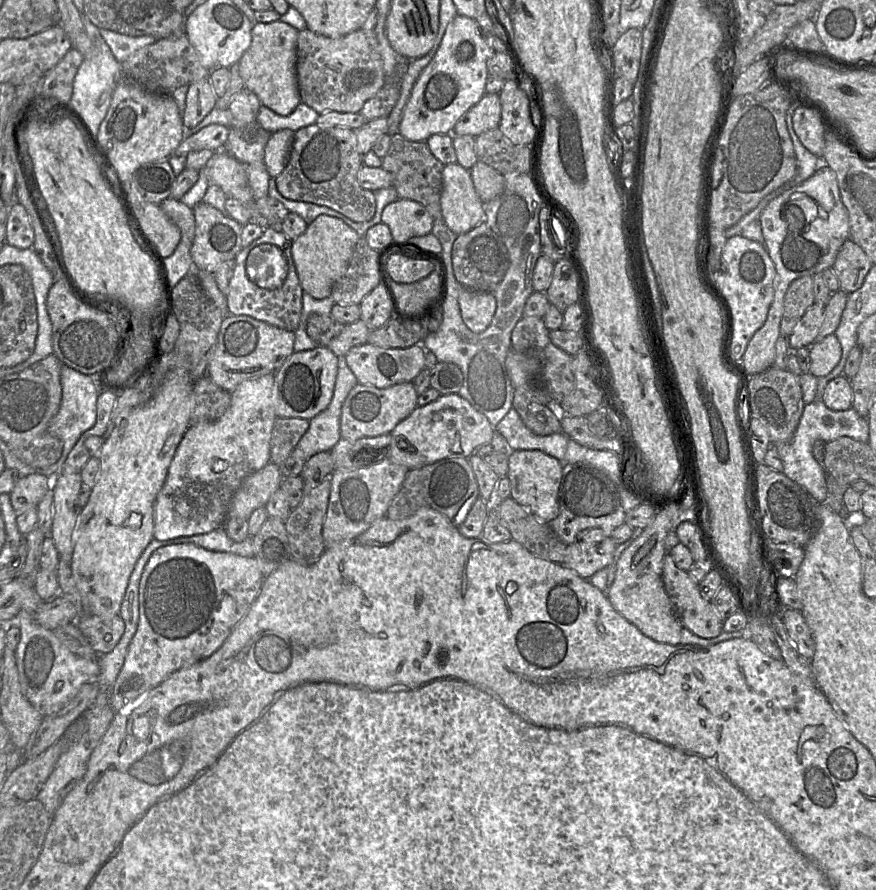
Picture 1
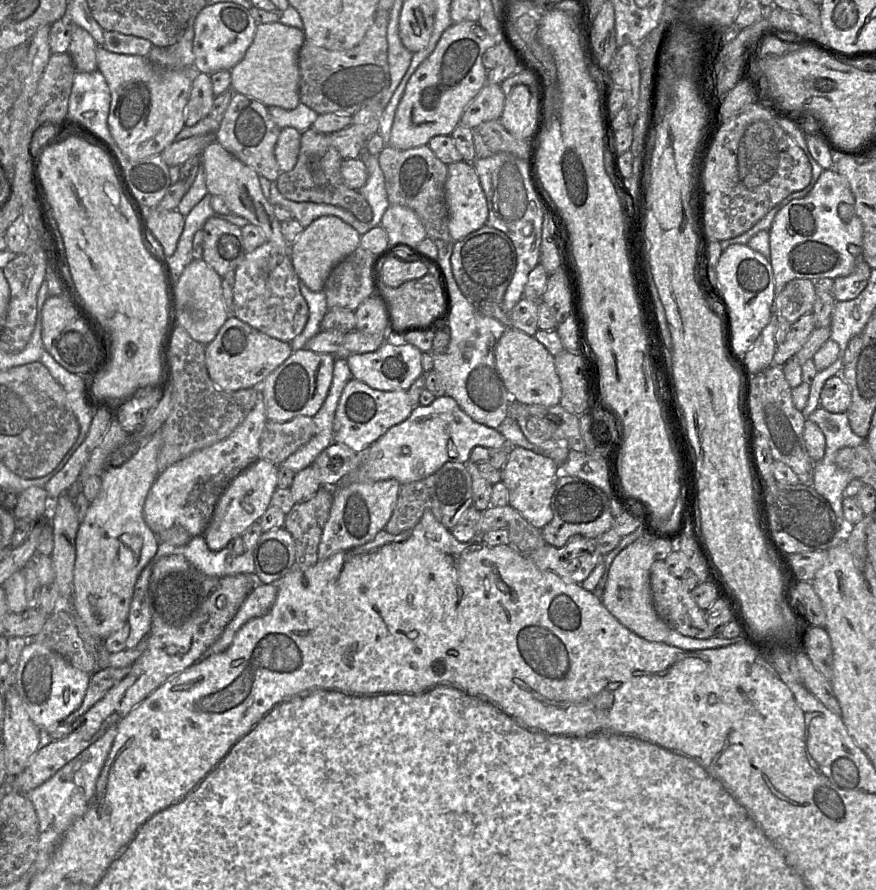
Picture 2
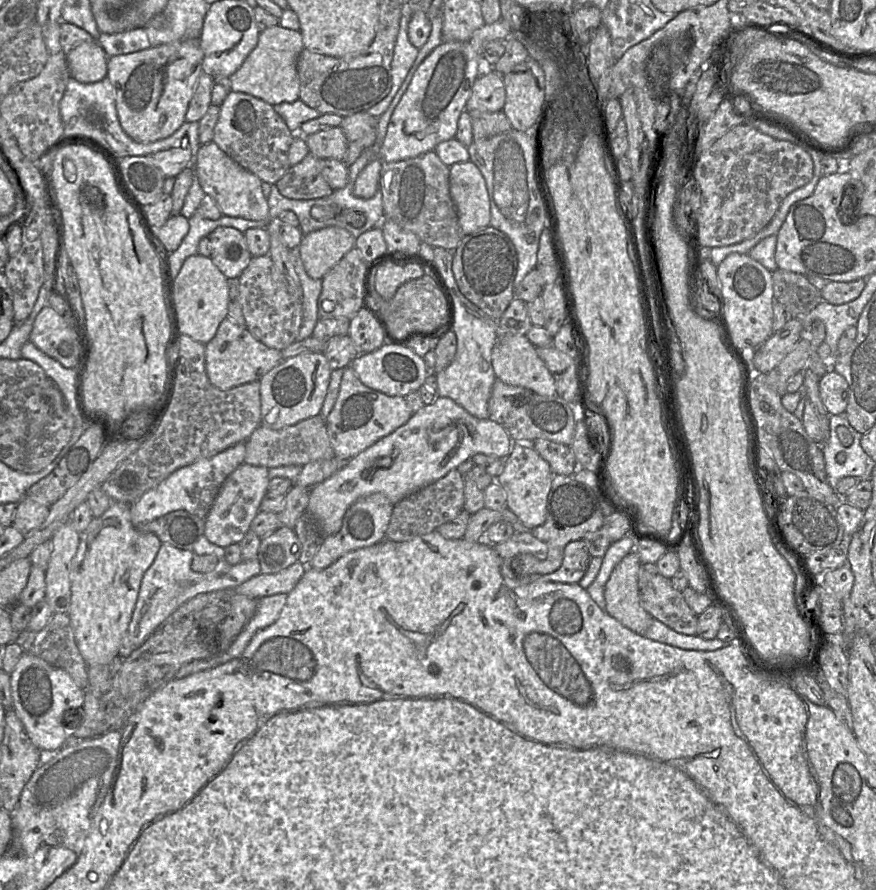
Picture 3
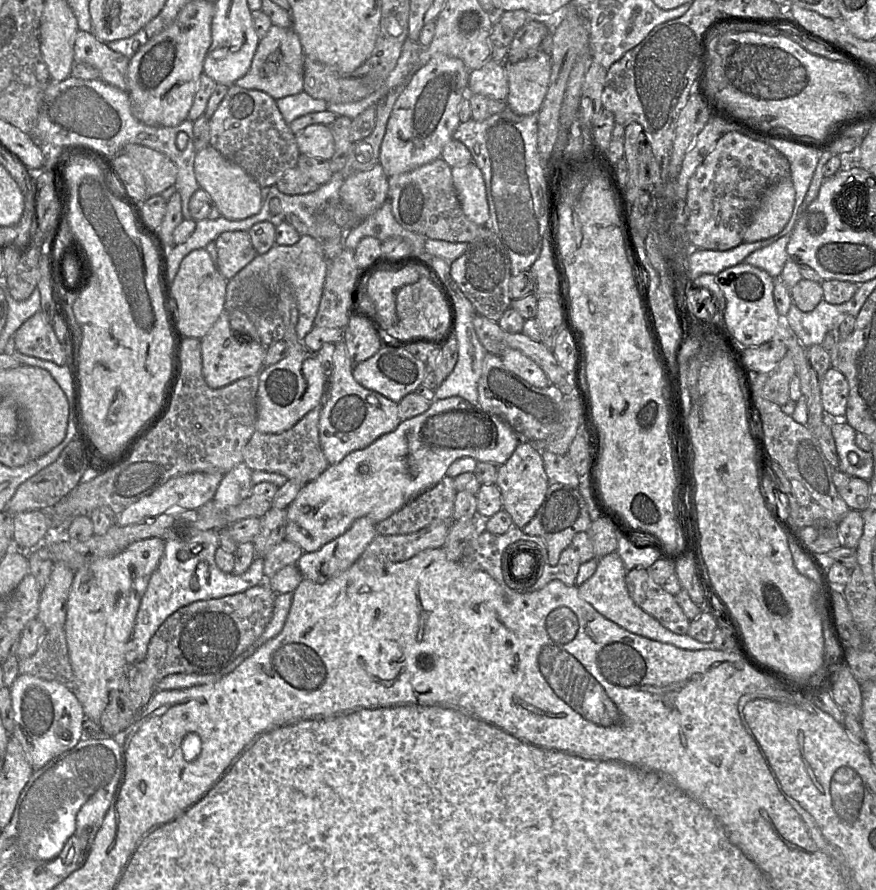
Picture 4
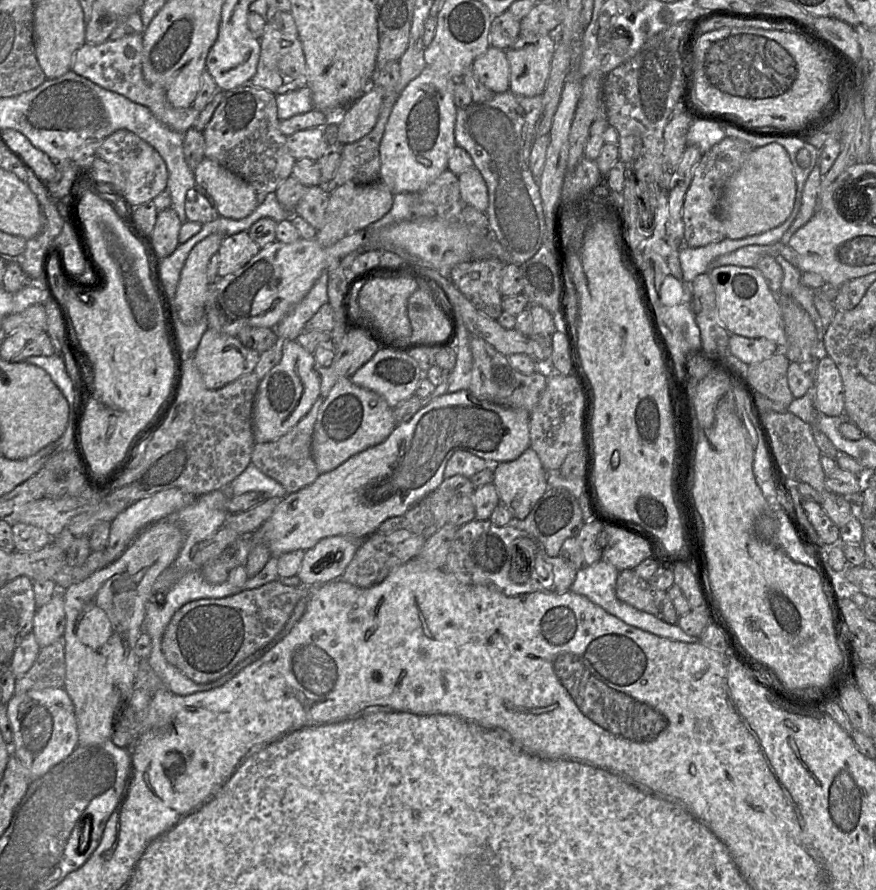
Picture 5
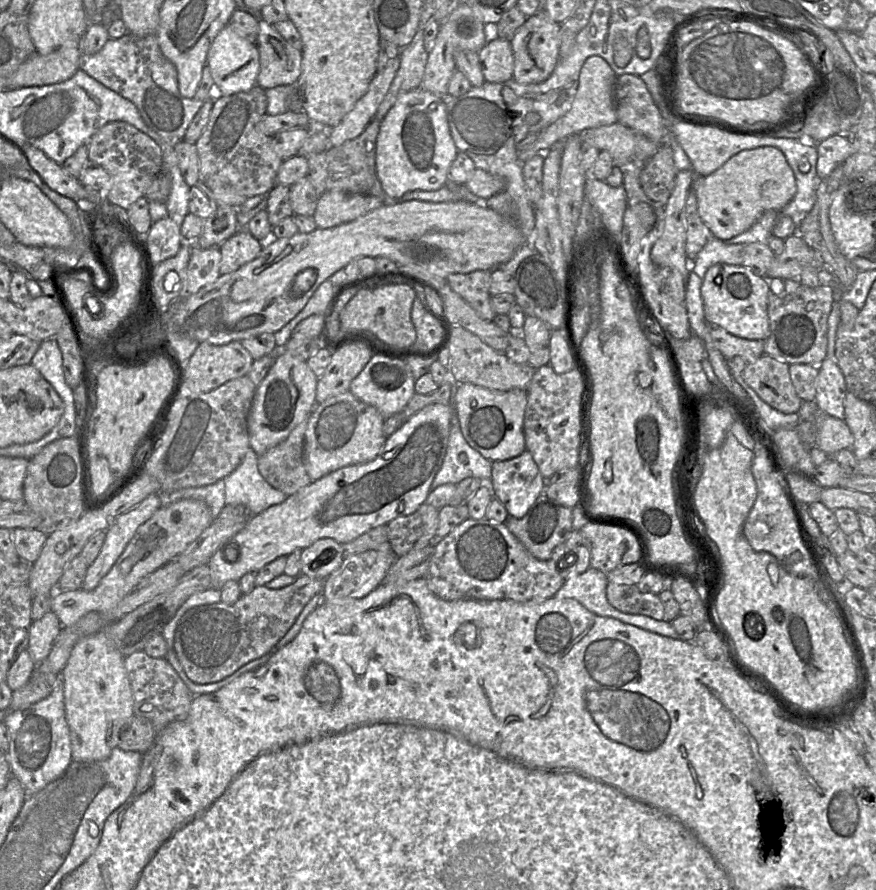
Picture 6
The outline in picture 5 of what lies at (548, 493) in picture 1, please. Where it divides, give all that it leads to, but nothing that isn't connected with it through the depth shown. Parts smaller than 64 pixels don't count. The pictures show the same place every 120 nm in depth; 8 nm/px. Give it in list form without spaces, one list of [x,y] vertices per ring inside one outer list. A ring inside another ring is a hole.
[[[533,448],[509,462],[493,464],[493,485],[513,520],[525,519],[548,488],[547,471]]]

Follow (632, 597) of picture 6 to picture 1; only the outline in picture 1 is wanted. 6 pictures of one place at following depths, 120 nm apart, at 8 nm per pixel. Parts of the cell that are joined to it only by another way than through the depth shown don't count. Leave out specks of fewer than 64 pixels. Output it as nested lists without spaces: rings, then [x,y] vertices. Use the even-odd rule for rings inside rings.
[[[667,552],[663,558],[662,580],[674,613],[684,628],[706,639],[723,632],[723,621],[711,602],[701,596],[699,583],[679,569]]]

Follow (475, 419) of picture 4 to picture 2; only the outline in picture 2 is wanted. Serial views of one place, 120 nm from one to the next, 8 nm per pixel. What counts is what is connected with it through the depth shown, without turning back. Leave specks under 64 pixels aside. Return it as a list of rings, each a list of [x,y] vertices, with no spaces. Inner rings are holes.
[[[450,396],[437,397],[430,405],[416,405],[410,416],[403,422],[392,426],[381,438],[368,448],[367,458],[357,470],[342,480],[339,485],[352,482],[376,482],[395,479],[400,484],[422,480],[438,471],[447,462],[467,463],[472,449],[476,446],[485,448],[506,448],[507,440],[497,430],[475,422]]]

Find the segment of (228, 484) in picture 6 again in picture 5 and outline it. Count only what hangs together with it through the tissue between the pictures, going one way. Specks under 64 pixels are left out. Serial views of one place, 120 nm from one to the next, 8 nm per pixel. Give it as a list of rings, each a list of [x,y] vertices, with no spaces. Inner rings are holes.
[[[251,462],[230,485],[234,496],[239,496],[247,492],[260,492],[267,498],[285,498],[288,494],[283,485],[262,473]]]

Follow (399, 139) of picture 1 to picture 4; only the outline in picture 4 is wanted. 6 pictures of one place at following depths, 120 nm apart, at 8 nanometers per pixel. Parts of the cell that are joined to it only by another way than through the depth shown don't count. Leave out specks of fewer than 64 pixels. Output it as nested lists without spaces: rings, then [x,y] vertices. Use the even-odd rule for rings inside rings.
[[[440,157],[412,171],[389,177],[389,200],[393,216],[403,228],[421,234],[426,239],[470,243],[484,227],[465,216],[453,185],[451,169]]]

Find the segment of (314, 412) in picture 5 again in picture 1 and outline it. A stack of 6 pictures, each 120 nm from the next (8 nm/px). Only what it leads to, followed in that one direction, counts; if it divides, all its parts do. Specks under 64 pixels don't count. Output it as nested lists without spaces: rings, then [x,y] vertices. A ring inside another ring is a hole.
[[[277,418],[271,435],[271,461],[281,466],[309,426],[310,420],[304,418]]]

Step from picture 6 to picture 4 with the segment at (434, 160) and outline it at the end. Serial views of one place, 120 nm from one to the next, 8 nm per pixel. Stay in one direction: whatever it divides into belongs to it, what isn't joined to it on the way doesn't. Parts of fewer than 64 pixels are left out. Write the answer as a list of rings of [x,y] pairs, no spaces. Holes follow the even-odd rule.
[[[435,55],[428,61],[423,61],[408,78],[407,87],[394,104],[380,148],[380,164],[388,177],[412,171],[441,157],[444,146],[453,139],[460,124],[459,104],[468,94],[469,75],[470,71],[462,60],[447,55]]]

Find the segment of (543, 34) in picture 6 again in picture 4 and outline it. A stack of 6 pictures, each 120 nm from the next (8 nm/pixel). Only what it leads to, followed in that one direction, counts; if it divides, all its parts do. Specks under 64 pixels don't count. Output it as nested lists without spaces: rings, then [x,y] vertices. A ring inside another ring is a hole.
[[[539,48],[528,53],[527,58],[517,62],[502,62],[508,80],[507,106],[518,115],[537,114],[547,93],[550,74],[551,59],[548,50]]]

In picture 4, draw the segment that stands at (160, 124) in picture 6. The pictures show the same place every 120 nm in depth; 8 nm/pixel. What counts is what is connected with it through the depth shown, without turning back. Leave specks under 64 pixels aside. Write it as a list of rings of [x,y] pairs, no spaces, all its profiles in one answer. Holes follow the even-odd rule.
[[[77,31],[74,42],[74,62],[90,65],[100,73],[100,79],[104,82],[128,92],[127,73],[129,58],[111,50],[107,43],[97,39],[92,32]]]

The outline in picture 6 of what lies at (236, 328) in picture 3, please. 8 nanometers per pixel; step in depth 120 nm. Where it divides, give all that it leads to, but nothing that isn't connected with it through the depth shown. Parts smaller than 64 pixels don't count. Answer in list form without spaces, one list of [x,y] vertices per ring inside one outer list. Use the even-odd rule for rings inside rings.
[[[241,341],[224,345],[201,342],[183,365],[183,383],[188,379],[197,390],[210,392],[230,380],[247,375],[253,362]]]

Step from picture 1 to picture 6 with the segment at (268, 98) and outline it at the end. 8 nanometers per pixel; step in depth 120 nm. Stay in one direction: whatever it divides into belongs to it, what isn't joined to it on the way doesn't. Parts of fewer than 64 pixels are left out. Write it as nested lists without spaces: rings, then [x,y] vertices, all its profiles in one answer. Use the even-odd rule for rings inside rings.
[[[260,18],[256,45],[260,63],[257,85],[265,90],[294,86],[302,72],[302,52],[285,40],[273,25]]]

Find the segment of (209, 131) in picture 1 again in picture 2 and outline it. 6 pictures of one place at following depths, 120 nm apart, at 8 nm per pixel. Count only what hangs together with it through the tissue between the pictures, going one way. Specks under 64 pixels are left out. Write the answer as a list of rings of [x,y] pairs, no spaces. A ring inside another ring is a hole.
[[[216,133],[193,136],[180,141],[174,141],[160,155],[169,167],[181,166],[189,158],[200,156],[203,150],[214,141],[216,141]]]

